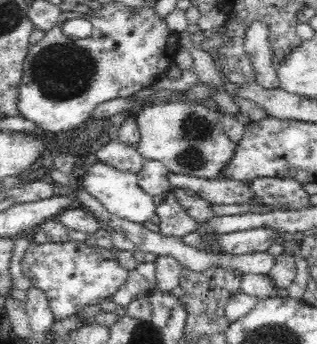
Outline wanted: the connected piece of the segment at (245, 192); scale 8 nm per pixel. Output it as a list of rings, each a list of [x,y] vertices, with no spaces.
[[[169,173],[171,188],[189,189],[210,204],[243,204],[255,199],[250,184],[233,179],[206,180],[185,173]]]

